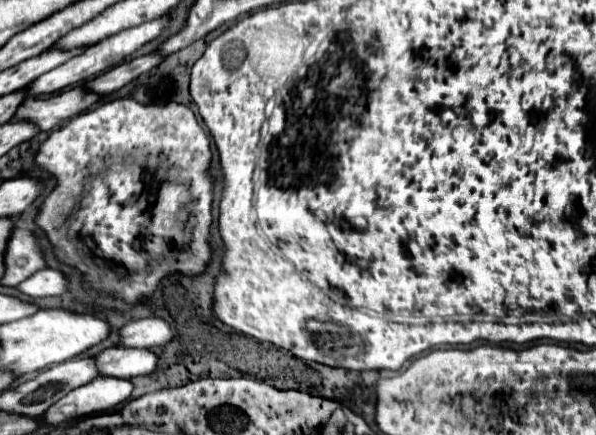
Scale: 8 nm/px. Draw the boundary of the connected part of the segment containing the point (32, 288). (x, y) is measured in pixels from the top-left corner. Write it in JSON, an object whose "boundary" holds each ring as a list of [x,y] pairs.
{"boundary":[[[44,268],[36,274],[32,274],[28,280],[24,280],[18,290],[32,296],[32,298],[44,298],[44,296],[60,296],[68,290],[68,276],[60,270]]]}

